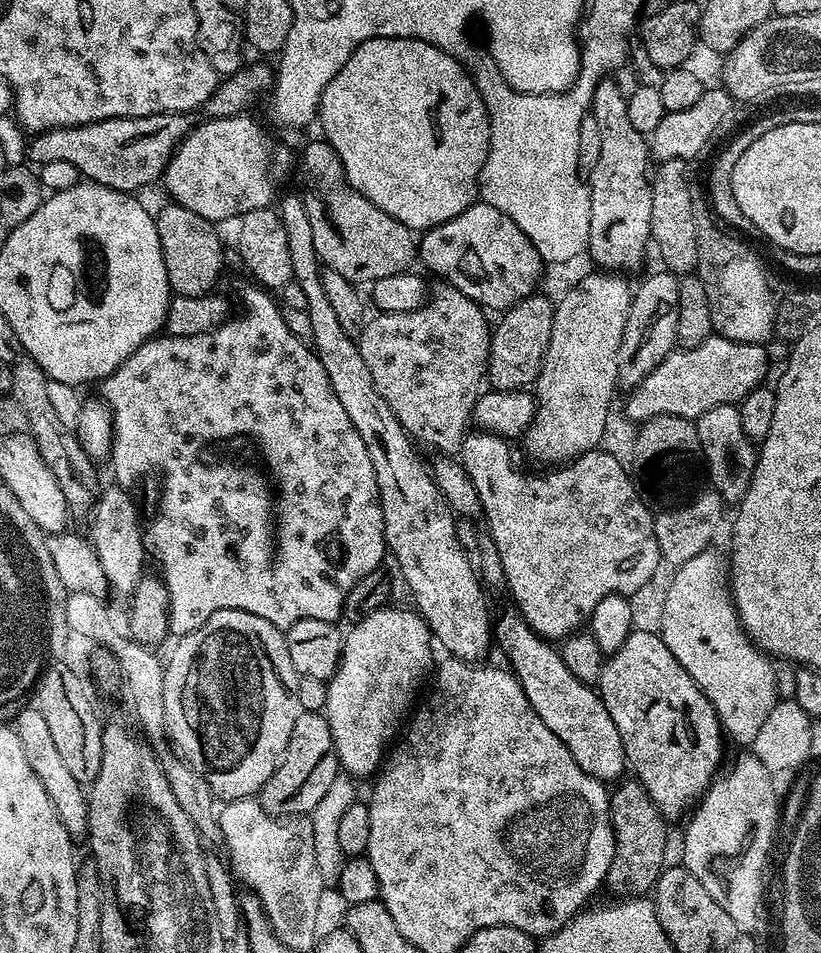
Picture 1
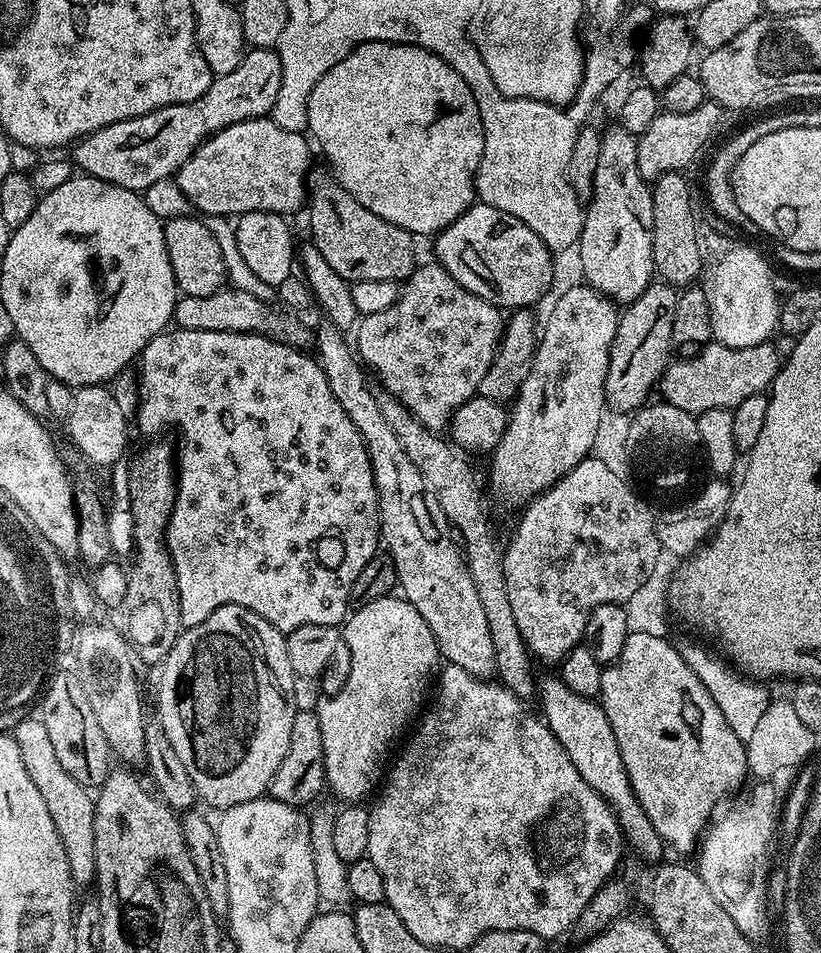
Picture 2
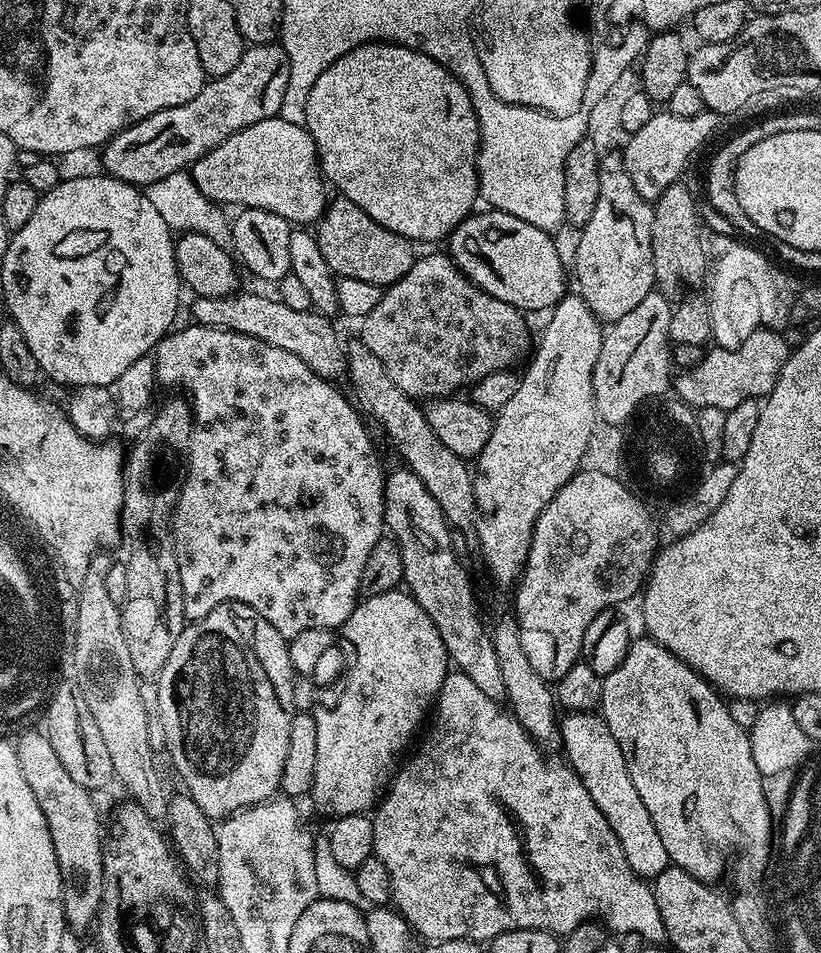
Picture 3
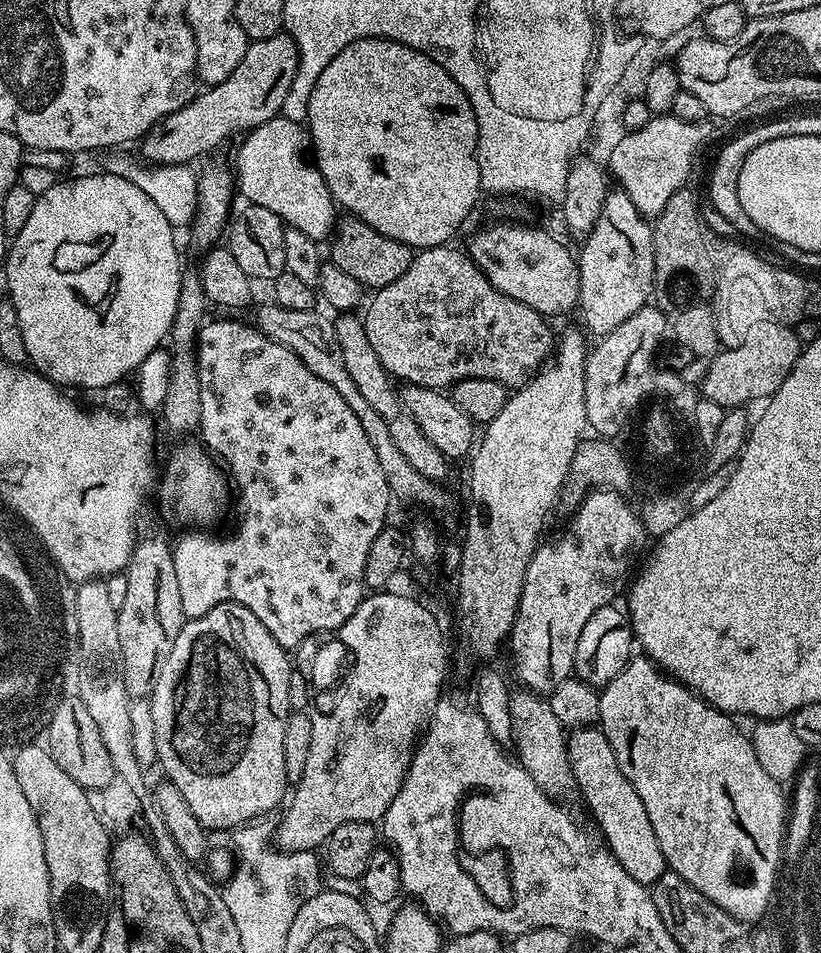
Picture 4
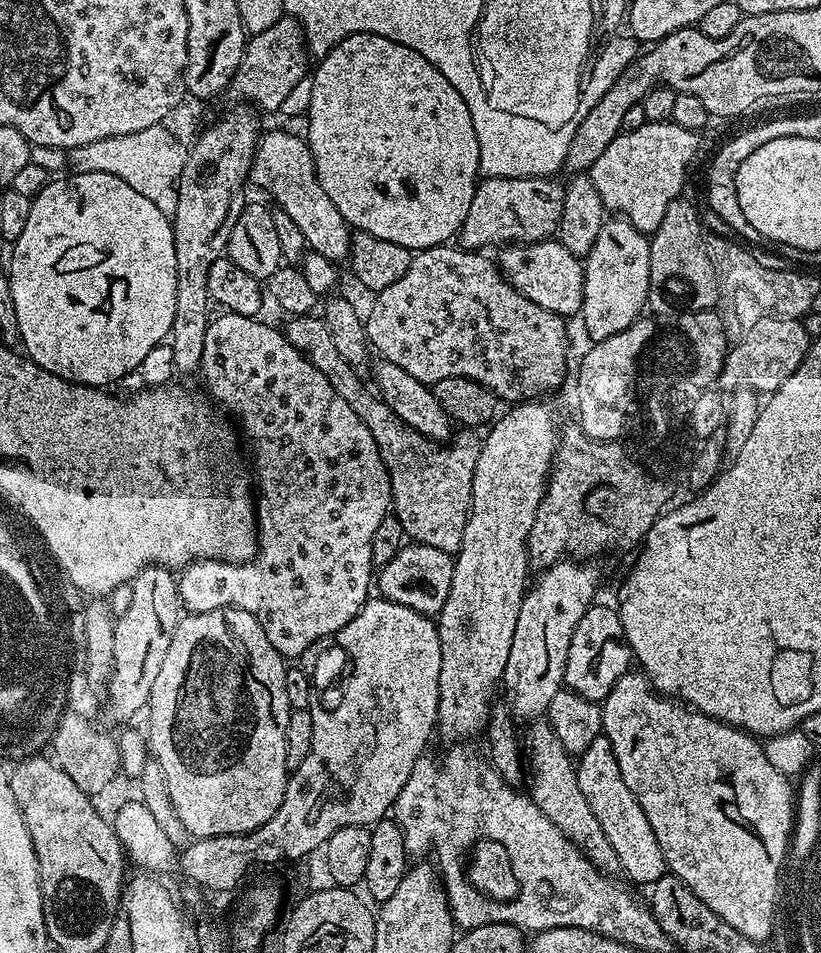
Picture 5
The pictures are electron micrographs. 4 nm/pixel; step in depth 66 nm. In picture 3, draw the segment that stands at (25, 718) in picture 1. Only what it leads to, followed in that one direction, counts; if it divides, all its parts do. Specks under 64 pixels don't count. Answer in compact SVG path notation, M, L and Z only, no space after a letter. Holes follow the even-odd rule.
M40 730L28 731L21 731L14 740L18 767L22 770L22 778L26 778L26 786L34 790L34 798L38 798L38 806L42 806L42 814L46 814L46 826L54 842L54 854L58 858L58 870L62 878L62 898L60 900L64 904L64 923L67 931L69 933L84 932L91 924L93 927L97 923L100 914L102 854L104 853L100 816L96 813L95 802L92 801L93 793L87 788L78 786L78 782L74 782L70 774L66 774L66 766L58 762L58 754L54 754L54 746L50 746L50 738L47 734Z

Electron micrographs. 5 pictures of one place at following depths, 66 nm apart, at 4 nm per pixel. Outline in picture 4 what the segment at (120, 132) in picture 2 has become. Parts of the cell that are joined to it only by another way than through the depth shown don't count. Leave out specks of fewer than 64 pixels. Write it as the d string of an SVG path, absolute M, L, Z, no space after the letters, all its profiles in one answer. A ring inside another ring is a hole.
M287 34L249 43L242 62L226 82L205 87L185 108L160 120L139 141L140 152L149 165L186 164L204 156L234 132L247 133L280 115L282 102L290 91L290 82L298 74L296 43Z

